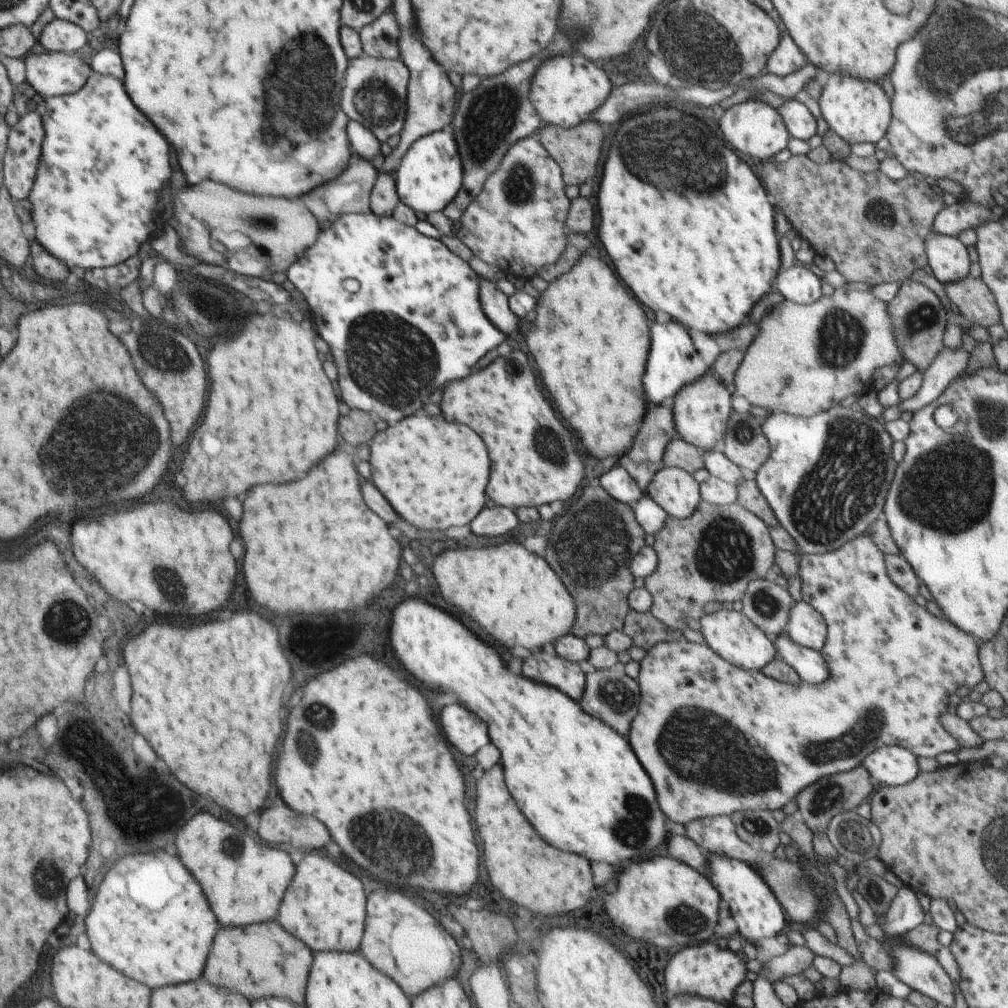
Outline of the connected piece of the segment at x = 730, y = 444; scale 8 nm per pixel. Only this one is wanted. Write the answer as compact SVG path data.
M734 412L727 426L720 448L723 454L746 473L756 474L770 453L768 440L761 430L761 420L748 412Z

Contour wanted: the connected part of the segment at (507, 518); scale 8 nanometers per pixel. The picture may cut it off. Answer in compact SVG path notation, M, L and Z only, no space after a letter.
M484 508L472 520L472 532L478 536L504 536L511 532L519 523L517 515L508 508Z

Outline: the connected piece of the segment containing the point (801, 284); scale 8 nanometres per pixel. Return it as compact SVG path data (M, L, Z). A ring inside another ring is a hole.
M807 265L782 268L777 278L775 289L782 293L785 300L800 305L810 305L823 296L822 279L809 270Z

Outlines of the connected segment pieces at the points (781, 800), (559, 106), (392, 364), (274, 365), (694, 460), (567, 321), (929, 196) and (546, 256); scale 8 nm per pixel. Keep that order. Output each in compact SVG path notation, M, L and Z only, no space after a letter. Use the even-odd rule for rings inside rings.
M871 531L850 540L837 550L823 554L809 554L799 558L799 576L802 580L803 601L810 604L823 618L827 625L827 640L819 651L823 660L831 671L831 678L820 685L785 684L764 676L761 670L744 670L726 663L717 656L706 644L690 643L684 637L676 641L659 643L647 652L645 658L639 662L641 670L638 684L640 700L637 716L633 719L628 738L638 756L644 764L646 772L652 776L652 783L656 790L659 808L668 819L675 823L686 825L707 817L732 815L737 811L769 811L780 810L808 786L819 779L831 775L843 774L863 765L864 758L879 747L898 746L906 748L918 757L935 758L943 752L955 752L959 743L940 725L939 714L947 710L949 697L958 688L974 689L983 680L983 671L978 659L980 646L976 640L958 631L948 620L936 618L926 608L916 604L914 598L905 594L892 580L886 571L884 554L872 541Z
M564 54L540 66L531 83L529 100L543 125L551 123L570 129L591 120L593 113L611 96L613 88L605 68L598 68L580 54Z
M372 212L344 214L332 223L328 230L320 230L316 243L295 264L291 265L285 275L310 305L314 328L328 344L332 362L339 369L339 384L343 401L350 409L357 409L386 420L389 426L418 412L422 404L426 404L424 400L428 400L430 388L436 390L452 380L460 380L468 376L472 366L482 356L486 356L490 350L499 347L507 339L507 335L496 328L484 315L479 302L479 278L469 264L450 252L440 239L435 240L423 236L415 227L406 226L393 217L381 217Z
M250 316L250 320L246 320L244 328L238 334L224 340L216 348L210 348L208 372L212 372L212 392L208 392L208 412L204 414L200 428L194 432L194 438L200 442L190 442L188 456L184 458L184 476L186 476L184 490L190 502L204 502L204 500L218 502L226 494L240 496L240 492L250 490L258 482L270 482L270 480L288 482L300 478L308 472L308 468L312 468L312 464L320 462L326 456L326 452L332 452L332 448L336 448L339 435L337 433L339 401L334 394L332 382L324 374L324 366L322 360L318 358L314 338L316 332L308 320L296 322L288 316L286 318ZM278 452L290 452L290 454L280 458Z
M674 438L668 445L662 460L663 467L677 467L690 475L705 469L704 454L700 449Z
M588 252L540 292L536 310L536 324L526 344L566 424L572 424L582 444L596 458L606 460L608 456L628 453L642 427L646 406L642 374L650 352L650 330L640 302L620 282L612 264L605 264L593 252Z
M807 155L795 156L788 160L788 162L778 163L771 160L765 165L764 172L764 186L765 190L772 194L776 200L776 207L793 225L796 234L801 239L806 239L814 251L824 257L829 257L836 264L836 270L844 275L848 282L856 282L856 284L868 284L871 288L882 282L887 283L890 281L902 281L911 278L915 270L924 269L927 263L927 255L925 252L925 243L929 238L934 220L936 216L946 207L942 200L942 196L938 196L931 186L922 180L918 180L914 174L909 173L900 181L892 182L880 170L875 172L858 172L841 161L831 160L827 164L815 164L808 158Z
M527 137L516 142L505 155L501 166L482 186L480 194L463 213L462 227L454 235L474 253L475 257L500 268L516 278L532 278L541 267L552 265L564 253L569 232L565 226L570 207L560 166L538 140Z

